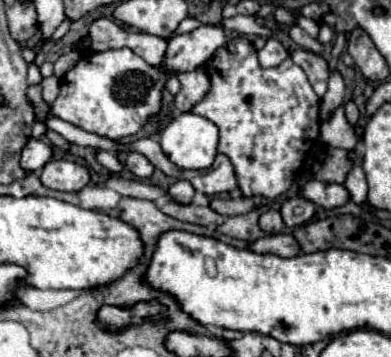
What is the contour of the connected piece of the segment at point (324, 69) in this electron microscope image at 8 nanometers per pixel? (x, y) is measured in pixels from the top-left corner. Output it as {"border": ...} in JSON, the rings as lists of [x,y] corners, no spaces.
{"border":[[[302,48],[290,52],[290,58],[306,72],[314,92],[318,96],[322,96],[326,92],[326,88],[328,88],[328,64],[326,64],[326,60],[322,56],[306,52]]]}

